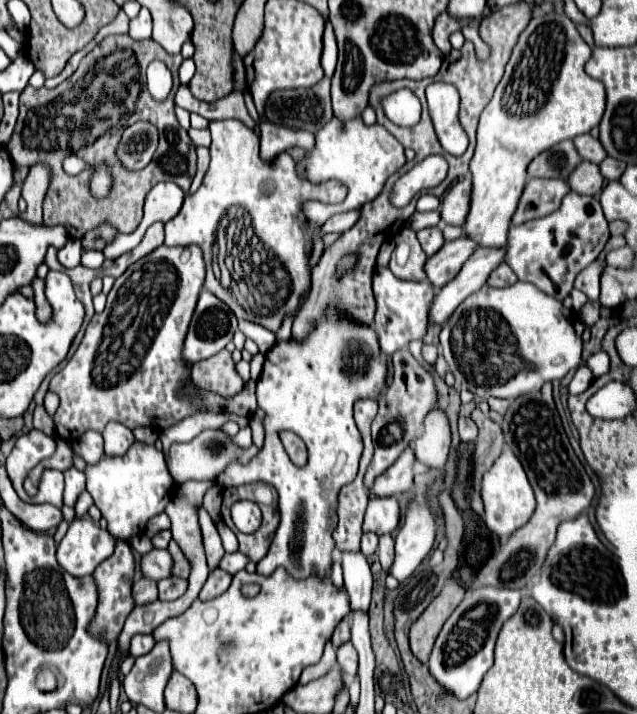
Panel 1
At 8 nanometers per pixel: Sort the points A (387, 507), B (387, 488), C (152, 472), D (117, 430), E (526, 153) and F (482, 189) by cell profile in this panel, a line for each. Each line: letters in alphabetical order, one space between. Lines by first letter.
A
B
C
D
E F

